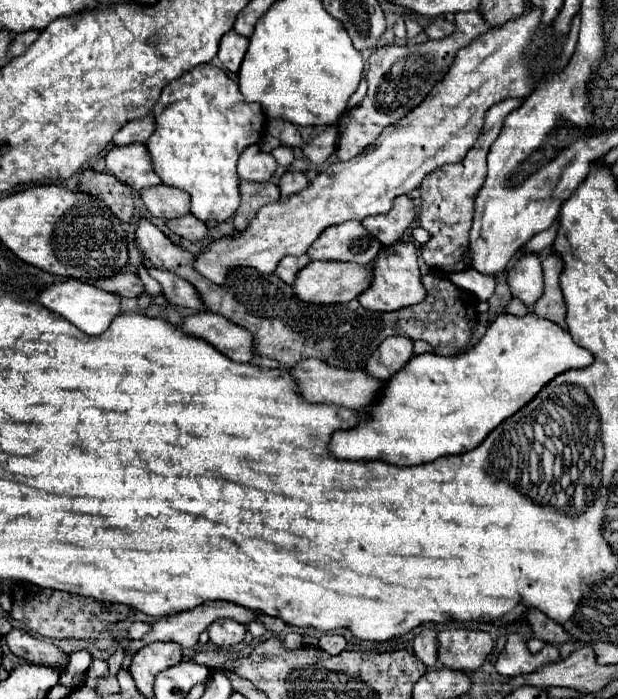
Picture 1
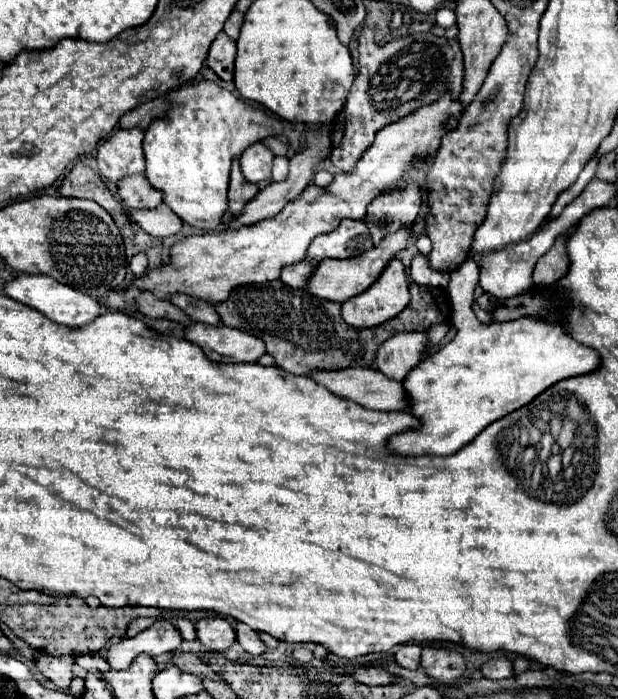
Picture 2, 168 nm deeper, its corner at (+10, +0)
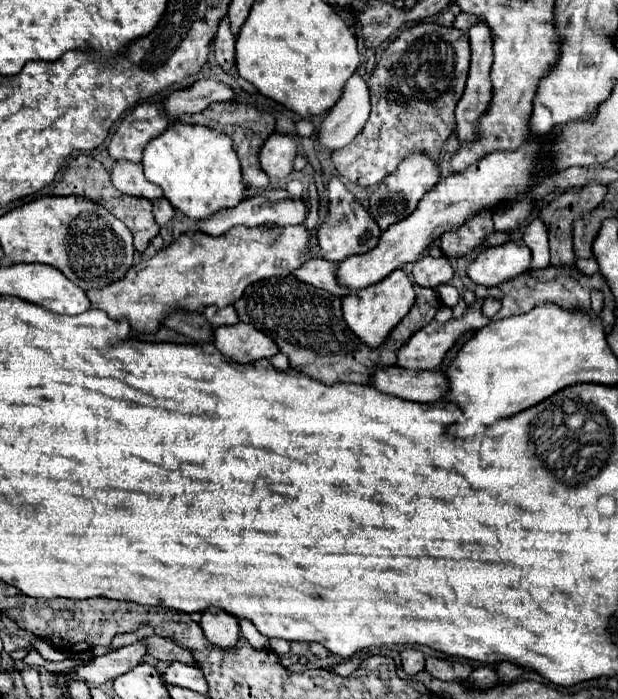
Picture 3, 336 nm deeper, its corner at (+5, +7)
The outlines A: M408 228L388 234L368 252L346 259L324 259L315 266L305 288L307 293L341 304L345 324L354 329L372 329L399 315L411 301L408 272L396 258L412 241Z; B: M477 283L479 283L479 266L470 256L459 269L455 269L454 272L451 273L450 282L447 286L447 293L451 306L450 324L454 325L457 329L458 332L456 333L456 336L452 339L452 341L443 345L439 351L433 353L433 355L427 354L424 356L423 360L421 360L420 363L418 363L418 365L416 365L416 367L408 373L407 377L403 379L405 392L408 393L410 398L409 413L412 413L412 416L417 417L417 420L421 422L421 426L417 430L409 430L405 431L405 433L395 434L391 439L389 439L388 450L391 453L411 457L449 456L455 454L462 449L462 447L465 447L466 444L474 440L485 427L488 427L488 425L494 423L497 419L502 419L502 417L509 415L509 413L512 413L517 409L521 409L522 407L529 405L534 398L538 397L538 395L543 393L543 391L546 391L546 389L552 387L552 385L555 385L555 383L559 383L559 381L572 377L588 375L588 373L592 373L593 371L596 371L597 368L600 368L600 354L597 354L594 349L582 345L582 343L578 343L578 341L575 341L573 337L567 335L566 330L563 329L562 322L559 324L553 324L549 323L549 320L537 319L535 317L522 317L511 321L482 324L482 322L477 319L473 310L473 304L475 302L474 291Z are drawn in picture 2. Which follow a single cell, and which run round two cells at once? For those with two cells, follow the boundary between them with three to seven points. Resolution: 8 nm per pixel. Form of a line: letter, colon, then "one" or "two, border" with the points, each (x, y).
A: two, border (395, 258), (381, 271), (380, 276), (370, 286), (341, 304)
B: one

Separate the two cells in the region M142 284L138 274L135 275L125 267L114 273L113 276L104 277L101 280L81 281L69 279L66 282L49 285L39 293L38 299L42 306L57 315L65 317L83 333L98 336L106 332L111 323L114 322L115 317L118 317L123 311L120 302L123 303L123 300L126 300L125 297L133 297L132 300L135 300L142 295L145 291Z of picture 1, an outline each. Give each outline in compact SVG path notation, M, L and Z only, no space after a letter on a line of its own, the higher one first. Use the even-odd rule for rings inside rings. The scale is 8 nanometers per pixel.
M127 267L114 273L113 276L104 277L101 280L89 280L88 282L104 291L115 293L123 300L126 300L125 297L133 297L132 300L135 300L145 291L138 274L135 275Z
M69 279L66 282L58 282L49 287L45 287L38 296L40 304L49 311L53 311L57 315L65 317L72 325L78 327L80 331L90 336L102 335L109 329L115 317L120 315L123 307L120 302L123 299L115 293L109 293L99 287L89 284L88 281Z

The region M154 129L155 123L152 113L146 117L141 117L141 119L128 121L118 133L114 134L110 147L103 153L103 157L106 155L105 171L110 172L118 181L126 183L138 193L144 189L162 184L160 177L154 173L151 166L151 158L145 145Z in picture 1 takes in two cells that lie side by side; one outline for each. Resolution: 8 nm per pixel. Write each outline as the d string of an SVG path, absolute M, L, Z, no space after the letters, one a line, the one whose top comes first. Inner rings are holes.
M152 113L146 117L141 117L141 119L128 121L118 133L114 134L111 145L122 147L136 143L146 143L154 129L155 123Z
M145 143L122 147L110 145L103 153L106 155L105 171L114 175L121 183L126 183L138 193L144 189L162 184L162 180L151 166L151 158Z

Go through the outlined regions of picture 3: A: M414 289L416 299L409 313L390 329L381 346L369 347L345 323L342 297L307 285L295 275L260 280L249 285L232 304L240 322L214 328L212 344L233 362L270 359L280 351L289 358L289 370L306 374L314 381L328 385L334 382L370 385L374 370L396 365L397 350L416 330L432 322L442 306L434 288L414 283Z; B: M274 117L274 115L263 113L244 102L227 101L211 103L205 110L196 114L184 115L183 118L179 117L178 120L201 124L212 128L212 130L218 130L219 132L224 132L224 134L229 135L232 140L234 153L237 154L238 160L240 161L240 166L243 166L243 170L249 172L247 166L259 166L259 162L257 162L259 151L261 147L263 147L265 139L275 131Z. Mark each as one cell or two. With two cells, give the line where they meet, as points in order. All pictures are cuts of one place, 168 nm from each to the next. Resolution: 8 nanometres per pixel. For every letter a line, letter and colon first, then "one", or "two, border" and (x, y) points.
A: two, border (240, 322), (252, 323), (280, 350)
B: one

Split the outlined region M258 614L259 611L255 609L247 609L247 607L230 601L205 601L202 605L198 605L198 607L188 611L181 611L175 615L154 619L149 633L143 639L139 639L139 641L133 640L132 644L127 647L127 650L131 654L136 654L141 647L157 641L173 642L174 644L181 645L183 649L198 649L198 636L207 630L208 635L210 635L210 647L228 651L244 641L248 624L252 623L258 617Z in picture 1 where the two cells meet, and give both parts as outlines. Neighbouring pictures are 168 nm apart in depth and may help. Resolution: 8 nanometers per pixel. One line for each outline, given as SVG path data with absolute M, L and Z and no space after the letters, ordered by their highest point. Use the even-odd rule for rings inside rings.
M205 601L202 605L198 605L198 607L189 609L188 611L181 611L175 615L154 619L154 623L151 625L152 629L149 633L143 639L139 639L139 641L133 640L132 644L127 647L127 650L131 654L136 654L141 647L157 641L173 642L174 644L181 645L183 649L198 649L198 636L203 631L208 630L208 626L217 619L232 619L242 623L242 625L248 626L249 623L252 623L258 617L258 614L259 611L255 609L247 609L247 607L234 604L230 601Z
M217 619L208 626L210 647L217 650L229 650L245 639L247 626L232 619Z

